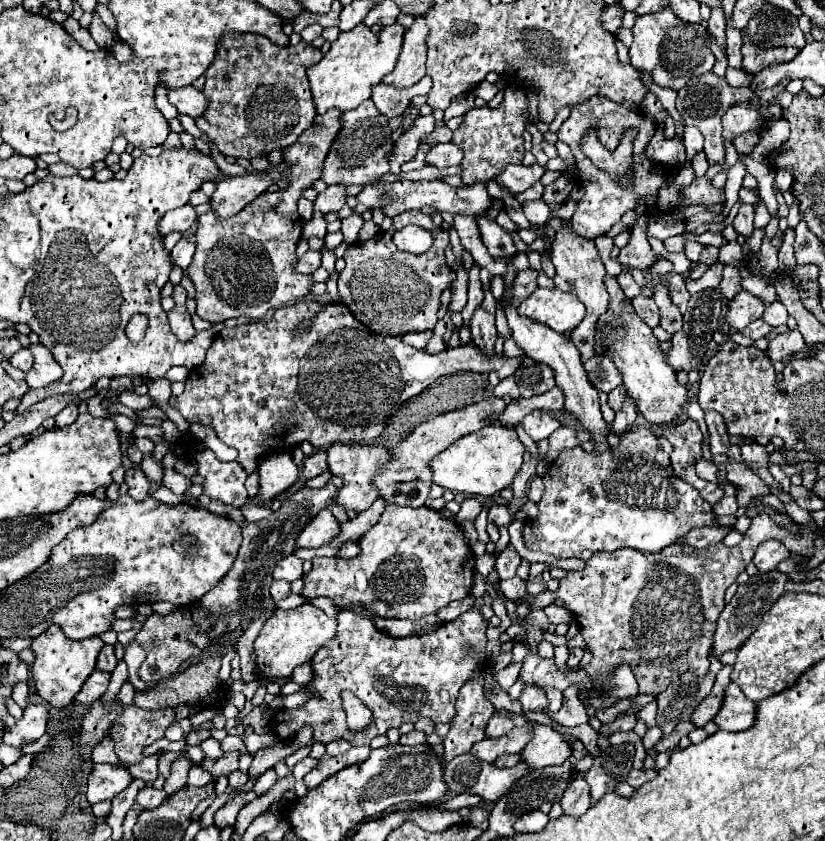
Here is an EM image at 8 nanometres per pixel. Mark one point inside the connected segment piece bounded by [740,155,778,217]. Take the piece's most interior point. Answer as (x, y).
(764, 173)

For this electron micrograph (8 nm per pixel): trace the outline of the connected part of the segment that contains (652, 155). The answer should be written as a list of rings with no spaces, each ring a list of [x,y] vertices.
[[[657,128],[645,148],[645,156],[649,160],[665,164],[665,166],[679,166],[685,162],[685,146],[679,138],[665,140],[663,128]]]

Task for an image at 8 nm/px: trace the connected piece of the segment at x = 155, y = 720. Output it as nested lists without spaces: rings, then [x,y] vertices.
[[[125,706],[109,730],[115,742],[115,754],[119,756],[121,762],[127,764],[141,762],[143,748],[163,738],[165,728],[173,722],[175,722],[173,708],[153,712],[137,706]]]

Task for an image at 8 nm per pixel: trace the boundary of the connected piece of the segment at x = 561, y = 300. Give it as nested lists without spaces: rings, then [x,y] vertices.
[[[537,288],[523,304],[519,304],[519,314],[543,322],[555,332],[567,332],[583,320],[585,308],[571,290]]]

